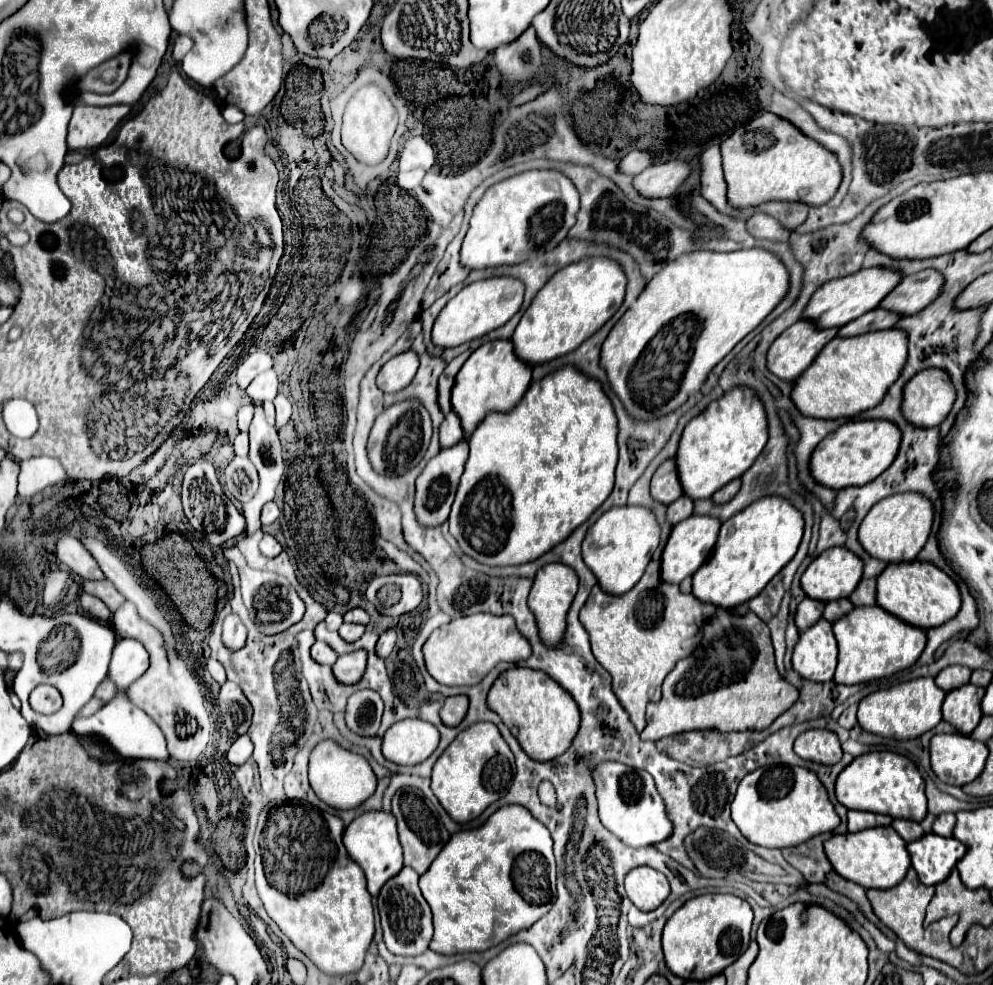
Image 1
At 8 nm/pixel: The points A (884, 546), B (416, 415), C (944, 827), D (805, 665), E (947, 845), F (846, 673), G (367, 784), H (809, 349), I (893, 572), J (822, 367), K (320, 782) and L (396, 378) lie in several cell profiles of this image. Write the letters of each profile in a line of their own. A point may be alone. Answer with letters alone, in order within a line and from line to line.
A
B
C
D
E
F
G K
H
I
J
L

